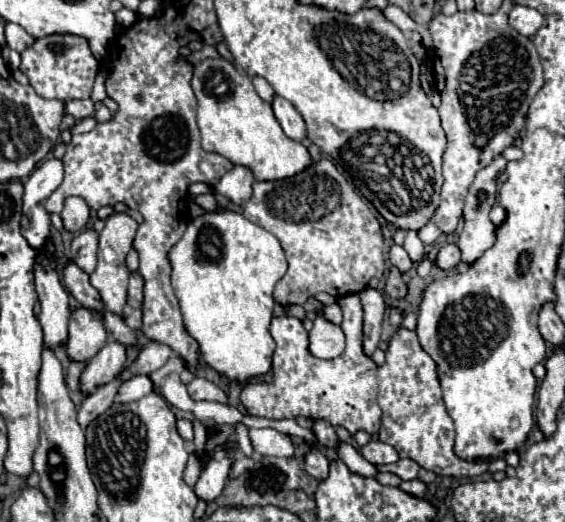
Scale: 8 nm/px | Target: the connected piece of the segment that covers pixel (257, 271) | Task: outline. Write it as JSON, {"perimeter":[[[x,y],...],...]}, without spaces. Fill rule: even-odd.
{"perimeter":[[[206,211],[190,221],[168,259],[184,327],[200,343],[202,361],[242,383],[266,373],[274,351],[274,339],[268,331],[274,307],[272,291],[288,269],[280,241],[242,213]]]}

